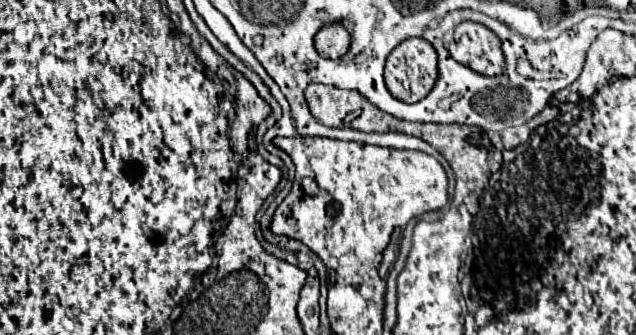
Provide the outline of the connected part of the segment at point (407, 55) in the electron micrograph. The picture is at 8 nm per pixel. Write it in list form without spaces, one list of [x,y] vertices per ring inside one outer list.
[[[408,38],[400,42],[388,56],[384,68],[384,82],[390,94],[402,102],[418,102],[428,96],[438,80],[438,54],[424,38]]]

